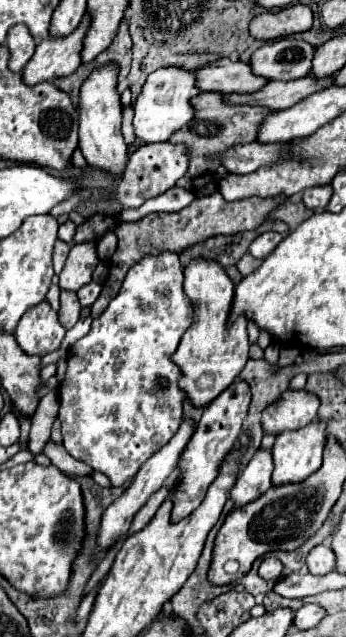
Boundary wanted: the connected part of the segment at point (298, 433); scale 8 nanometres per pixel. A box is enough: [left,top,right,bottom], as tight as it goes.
[273,422,325,486]

